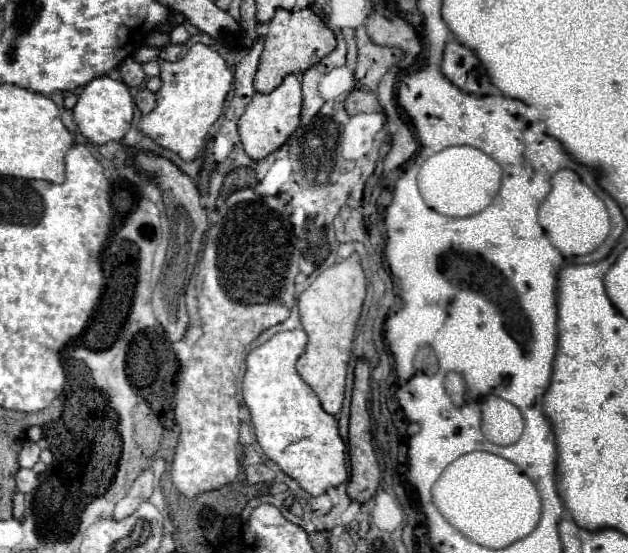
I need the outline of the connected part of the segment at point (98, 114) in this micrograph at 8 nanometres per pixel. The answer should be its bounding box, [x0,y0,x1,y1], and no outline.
[72,77,134,145]

